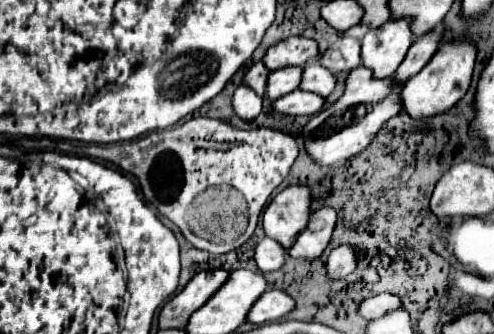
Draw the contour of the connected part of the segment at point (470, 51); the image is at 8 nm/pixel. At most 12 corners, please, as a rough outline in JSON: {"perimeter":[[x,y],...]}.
{"perimeter":[[446,42],[400,92],[412,120],[448,112],[468,92],[472,42]]}

